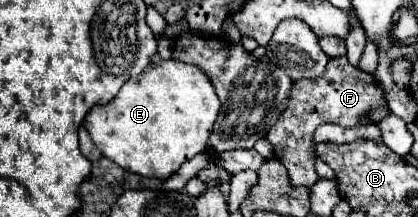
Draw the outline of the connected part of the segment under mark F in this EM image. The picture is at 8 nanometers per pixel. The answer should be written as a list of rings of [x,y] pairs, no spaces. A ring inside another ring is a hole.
[[[346,57],[330,59],[326,71],[318,79],[298,79],[294,81],[292,95],[288,107],[276,121],[276,125],[268,131],[266,139],[274,147],[274,155],[288,169],[288,177],[292,187],[312,187],[320,177],[314,169],[316,165],[316,145],[314,131],[324,123],[336,123],[342,127],[356,127],[368,123],[380,123],[388,117],[390,109],[386,107],[386,97],[378,81],[358,69],[352,67]]]

